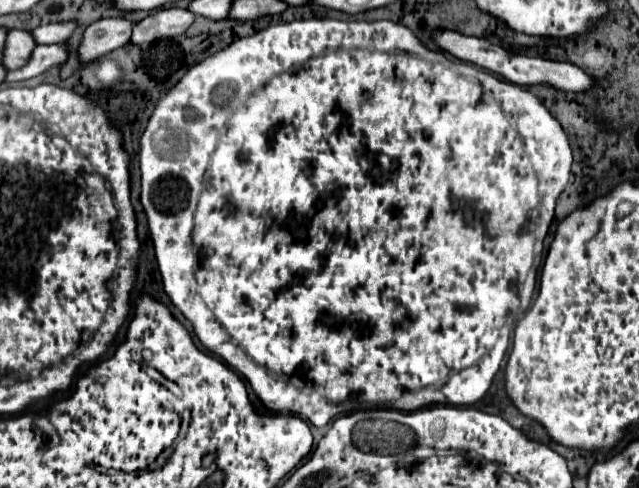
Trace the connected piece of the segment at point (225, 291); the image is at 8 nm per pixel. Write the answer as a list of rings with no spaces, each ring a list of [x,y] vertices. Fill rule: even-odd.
[[[310,17],[292,23],[270,25],[250,37],[242,37],[230,43],[228,47],[224,47],[222,51],[194,65],[166,93],[166,97],[160,99],[140,141],[142,207],[148,217],[148,227],[154,241],[156,261],[160,267],[166,295],[180,309],[180,313],[192,323],[200,343],[210,353],[226,361],[226,365],[230,365],[234,371],[244,375],[254,395],[262,401],[262,405],[268,411],[296,415],[312,423],[314,427],[326,427],[340,413],[354,413],[366,409],[416,411],[438,403],[472,405],[488,393],[506,353],[506,347],[502,351],[502,345],[498,347],[494,343],[498,341],[498,337],[502,337],[502,327],[506,325],[508,315],[520,309],[518,287],[524,283],[524,279],[537,279],[538,276],[534,268],[536,225],[552,223],[554,205],[570,179],[570,167],[572,167],[572,151],[566,133],[558,123],[558,119],[544,107],[544,103],[532,91],[518,87],[510,81],[504,81],[474,65],[450,61],[450,57],[444,51],[428,49],[412,29],[394,21],[340,21],[340,19]],[[306,153],[322,153],[322,159],[318,159],[318,165],[314,165],[312,169],[294,171],[294,165],[306,165]]]

